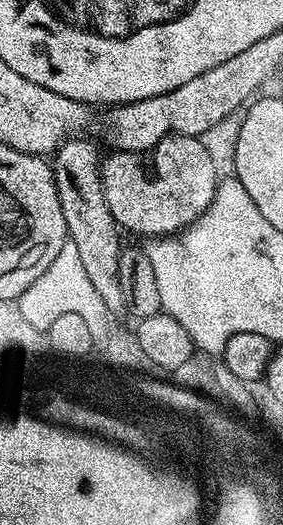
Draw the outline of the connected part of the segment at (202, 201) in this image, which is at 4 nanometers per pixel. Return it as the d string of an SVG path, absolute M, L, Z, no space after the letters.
M172 134L170 138L158 142L149 153L120 150L102 159L99 175L101 188L105 192L105 204L109 204L109 212L113 212L113 220L120 228L144 234L144 239L154 240L186 230L207 211L215 195L217 177L210 152L199 142L202 141L195 136Z

